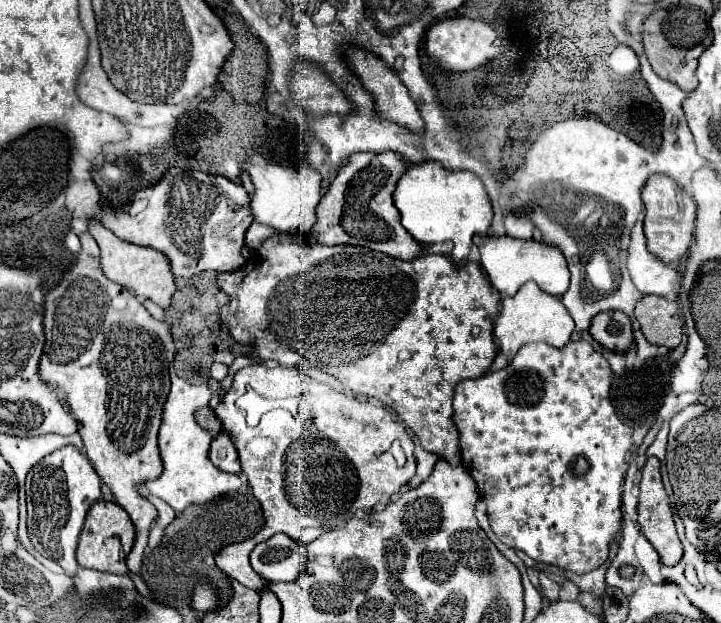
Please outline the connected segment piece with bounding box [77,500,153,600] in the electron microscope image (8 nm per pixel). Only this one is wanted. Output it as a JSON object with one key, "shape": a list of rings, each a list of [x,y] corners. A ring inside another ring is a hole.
{"shape":[[[97,500],[97,502],[91,506],[91,510],[89,510],[89,514],[87,514],[87,520],[85,520],[85,526],[83,526],[83,530],[81,530],[79,548],[77,548],[77,562],[79,562],[83,568],[91,568],[91,570],[99,570],[99,572],[109,572],[109,574],[128,575],[132,579],[137,591],[149,600],[153,600],[153,596],[143,578],[131,577],[131,574],[127,573],[125,558],[127,558],[127,554],[131,552],[133,544],[135,544],[135,526],[133,526],[129,514],[127,514],[119,504]]]}

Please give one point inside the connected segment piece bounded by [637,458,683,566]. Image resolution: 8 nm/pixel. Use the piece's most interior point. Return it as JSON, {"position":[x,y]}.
{"position":[655,517]}

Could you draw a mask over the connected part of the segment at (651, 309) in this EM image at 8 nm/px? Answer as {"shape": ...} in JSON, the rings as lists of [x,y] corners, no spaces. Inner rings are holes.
{"shape":[[[643,296],[637,306],[635,306],[635,318],[641,324],[641,332],[643,336],[657,346],[665,346],[665,348],[677,348],[681,344],[681,336],[683,336],[683,320],[681,320],[681,312],[675,300],[667,300],[663,296]]]}

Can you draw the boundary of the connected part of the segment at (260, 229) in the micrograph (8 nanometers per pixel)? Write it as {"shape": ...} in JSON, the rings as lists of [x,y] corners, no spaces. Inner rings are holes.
{"shape":[[[253,222],[247,232],[245,232],[245,244],[251,248],[251,250],[257,250],[267,238],[271,238],[275,234],[275,228],[267,226],[267,224],[259,224],[259,222]]]}

